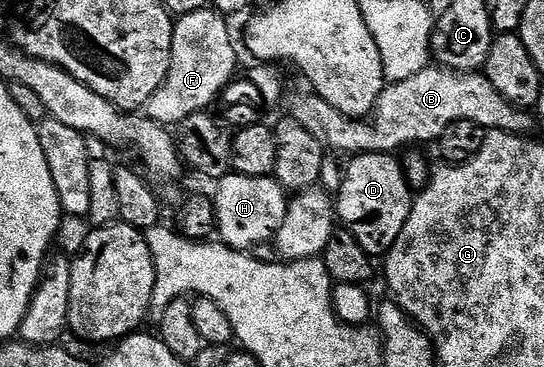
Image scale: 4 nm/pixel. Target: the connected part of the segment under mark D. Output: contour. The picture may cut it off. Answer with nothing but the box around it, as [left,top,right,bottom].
[335,153,411,255]

